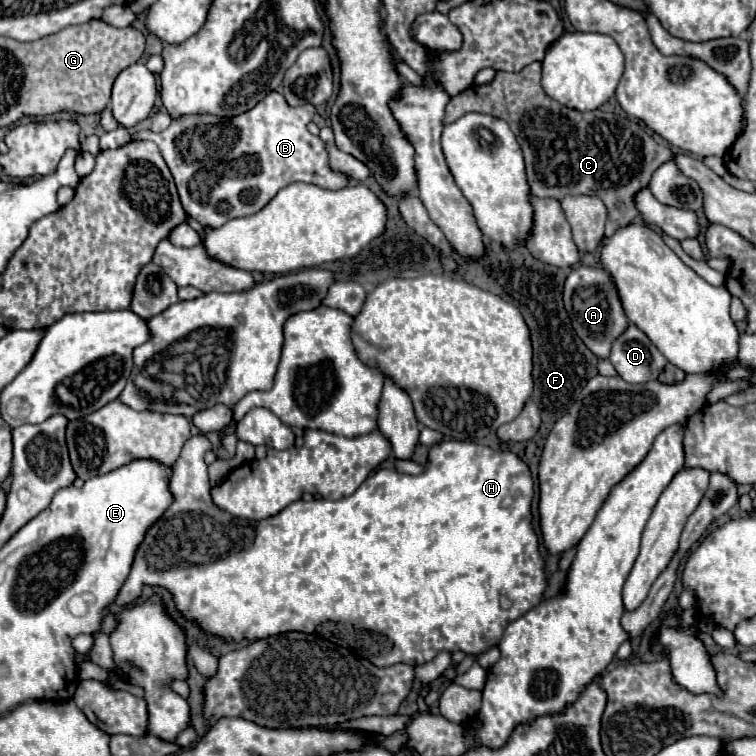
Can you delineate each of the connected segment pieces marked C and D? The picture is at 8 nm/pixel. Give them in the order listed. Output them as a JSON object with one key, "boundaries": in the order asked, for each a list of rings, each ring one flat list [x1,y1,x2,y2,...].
{"boundaries":[[[532,63,520,73,498,71,492,83,472,85,452,97,446,105,444,123,454,123,472,111,504,119,522,147,532,195,540,199,552,197,558,201,566,195,598,195,608,209,606,237,610,237,618,231,618,227,626,227,634,221,638,215,632,203,634,193,646,187,650,175,674,153,668,147,658,145,634,121,600,109,586,113,584,119,584,113,560,105,542,91,540,73,540,63]],[[630,323,628,329,614,341,610,363,624,381,648,383,650,379,658,379,668,361,646,333]]]}

